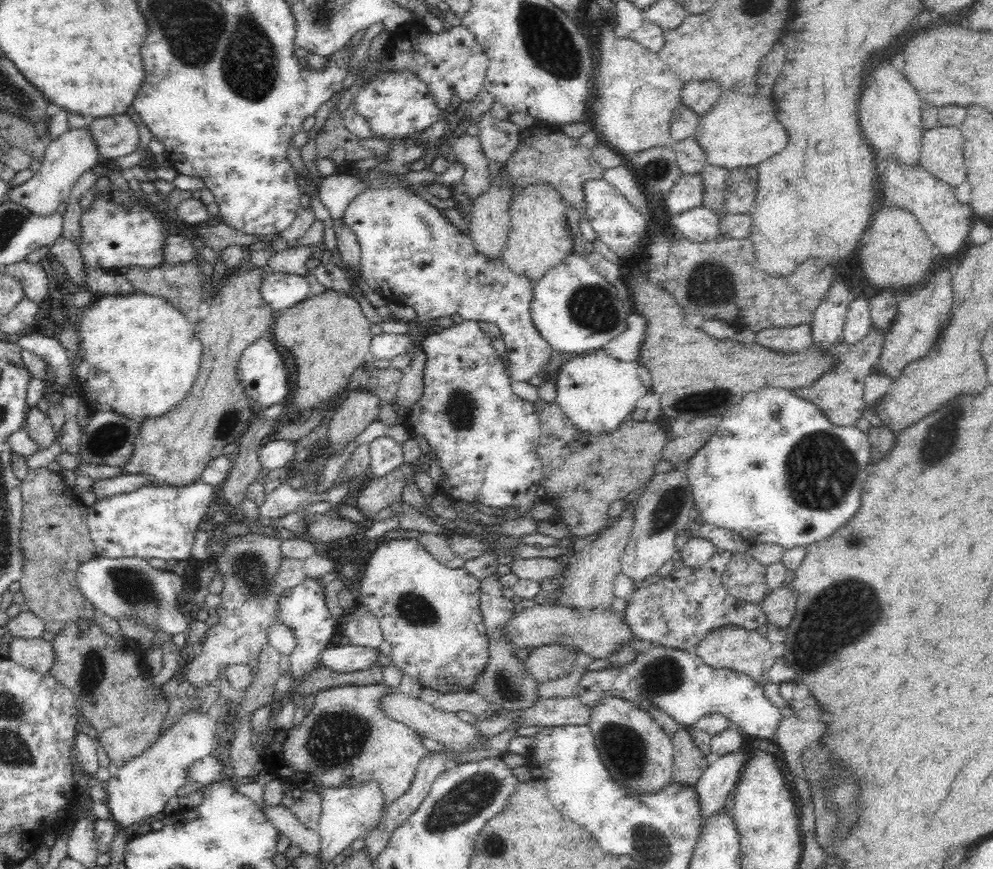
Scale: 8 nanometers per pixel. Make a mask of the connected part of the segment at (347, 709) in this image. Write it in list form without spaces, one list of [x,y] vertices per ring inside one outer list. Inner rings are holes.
[[[382,683],[338,686],[318,692],[314,707],[300,726],[292,724],[289,730],[275,732],[274,744],[264,750],[264,770],[276,779],[288,779],[296,784],[315,776],[324,787],[378,781],[388,806],[410,790],[416,768],[429,752],[423,746],[423,735],[384,711],[381,701],[397,690]]]

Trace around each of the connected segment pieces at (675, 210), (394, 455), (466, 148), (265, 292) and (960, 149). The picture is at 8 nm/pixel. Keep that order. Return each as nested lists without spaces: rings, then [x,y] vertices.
[[[701,173],[683,174],[670,189],[665,202],[671,216],[683,214],[703,204],[704,183]]]
[[[382,436],[368,444],[370,477],[382,478],[403,463],[402,446],[391,437]]]
[[[477,136],[452,137],[448,141],[453,147],[454,154],[456,154],[456,161],[465,168],[465,174],[461,180],[462,190],[468,198],[478,198],[480,194],[484,194],[493,180],[488,171],[490,159],[482,150]]]
[[[282,272],[268,274],[260,286],[264,301],[272,309],[280,311],[308,297],[308,290],[310,290],[308,278]]]
[[[940,126],[925,130],[918,163],[952,187],[964,183],[967,171],[961,127]]]

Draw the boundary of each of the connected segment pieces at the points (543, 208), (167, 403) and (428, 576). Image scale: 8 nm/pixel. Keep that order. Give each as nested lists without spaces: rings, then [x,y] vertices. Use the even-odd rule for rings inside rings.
[[[544,183],[525,186],[521,189],[519,195],[516,195],[510,206],[511,230],[508,234],[506,247],[503,250],[503,262],[505,266],[515,274],[526,276],[532,280],[532,283],[540,281],[548,270],[559,266],[573,252],[575,234],[568,224],[567,209],[568,206],[562,199],[560,191],[554,185]]]
[[[135,290],[133,293],[126,295],[102,295],[94,301],[92,306],[78,312],[77,314],[78,325],[80,328],[79,339],[83,348],[81,359],[90,366],[88,376],[78,382],[77,391],[84,395],[87,403],[94,403],[100,409],[112,410],[116,414],[121,414],[130,420],[142,420],[146,418],[156,418],[156,416],[162,416],[166,412],[170,412],[172,408],[176,408],[180,404],[180,400],[184,400],[184,396],[188,394],[188,390],[192,388],[194,380],[196,380],[196,374],[198,374],[198,368],[200,368],[202,344],[198,341],[195,331],[193,330],[193,324],[186,320],[184,314],[182,314],[176,306],[174,306],[169,300],[165,298],[144,294],[141,290]]]
[[[394,539],[382,542],[372,552],[360,583],[354,590],[361,606],[372,611],[382,627],[384,640],[391,646],[393,664],[402,673],[419,680],[422,688],[442,693],[475,691],[477,677],[489,659],[489,635],[481,615],[481,580],[470,574],[466,567],[448,568],[436,561],[432,553],[416,539]]]

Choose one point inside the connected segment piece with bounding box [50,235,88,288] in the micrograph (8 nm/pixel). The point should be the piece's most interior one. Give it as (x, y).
(68, 253)

